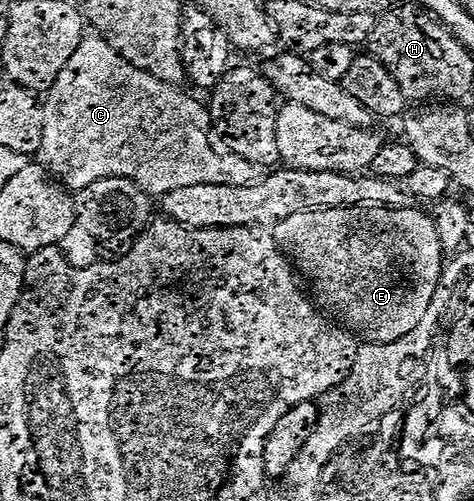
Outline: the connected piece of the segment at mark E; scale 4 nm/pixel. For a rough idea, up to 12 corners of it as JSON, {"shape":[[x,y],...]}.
{"shape":[[410,206],[293,214],[273,231],[367,344],[408,336],[443,277]]}

